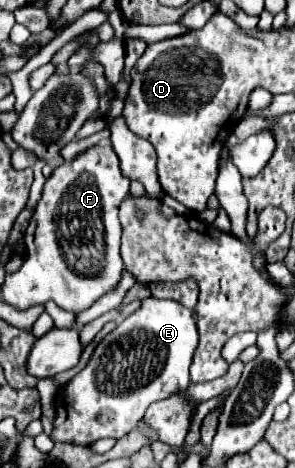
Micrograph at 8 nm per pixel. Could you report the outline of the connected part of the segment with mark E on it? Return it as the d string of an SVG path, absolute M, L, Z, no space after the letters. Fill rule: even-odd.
M141 299L141 307L95 345L87 367L61 389L57 405L65 417L57 415L53 421L51 439L85 447L103 437L121 439L137 427L151 403L189 387L189 365L197 343L199 333L191 309L173 299Z

